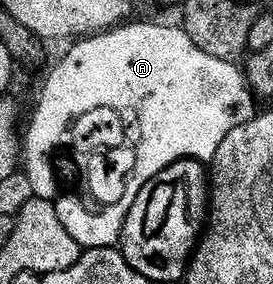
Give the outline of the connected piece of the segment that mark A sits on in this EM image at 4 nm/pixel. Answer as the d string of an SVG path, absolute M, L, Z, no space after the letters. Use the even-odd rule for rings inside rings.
M126 23L118 28L109 30L108 33L99 33L90 35L84 39L78 40L72 46L73 50L54 67L49 73L49 78L45 81L45 86L41 89L41 98L37 101L37 110L33 113L33 122L29 125L29 134L23 137L23 165L27 170L27 174L31 181L31 187L34 188L35 194L45 201L49 201L55 207L55 215L59 215L59 223L63 223L63 227L67 227L67 231L71 231L71 239L75 239L85 249L112 249L121 240L121 228L125 225L125 216L131 211L131 207L135 203L135 199L139 195L139 191L143 191L143 187L147 182L157 178L163 170L171 167L177 161L191 160L200 161L202 163L212 162L215 151L219 151L219 143L223 143L223 139L237 125L245 125L253 120L255 116L255 108L253 109L253 101L255 102L255 94L249 88L249 82L245 80L244 72L234 62L224 61L223 59L215 59L215 55L207 55L207 51L199 51L199 47L195 47L195 43L188 35L185 34L184 28L173 25L133 25L134 23ZM121 103L129 103L133 109L137 109L137 127L135 127L135 141L139 143L139 153L135 149L131 149L131 153L113 153L111 157L115 157L113 161L95 161L93 163L93 171L91 169L91 157L49 157L49 153L53 151L53 147L57 145L57 141L61 139L61 129L67 127L67 123L83 113L89 111L93 107L105 107L105 105L115 105L121 107ZM91 201L105 201L109 207L105 207L107 215L101 217L89 217L81 211L91 213Z

